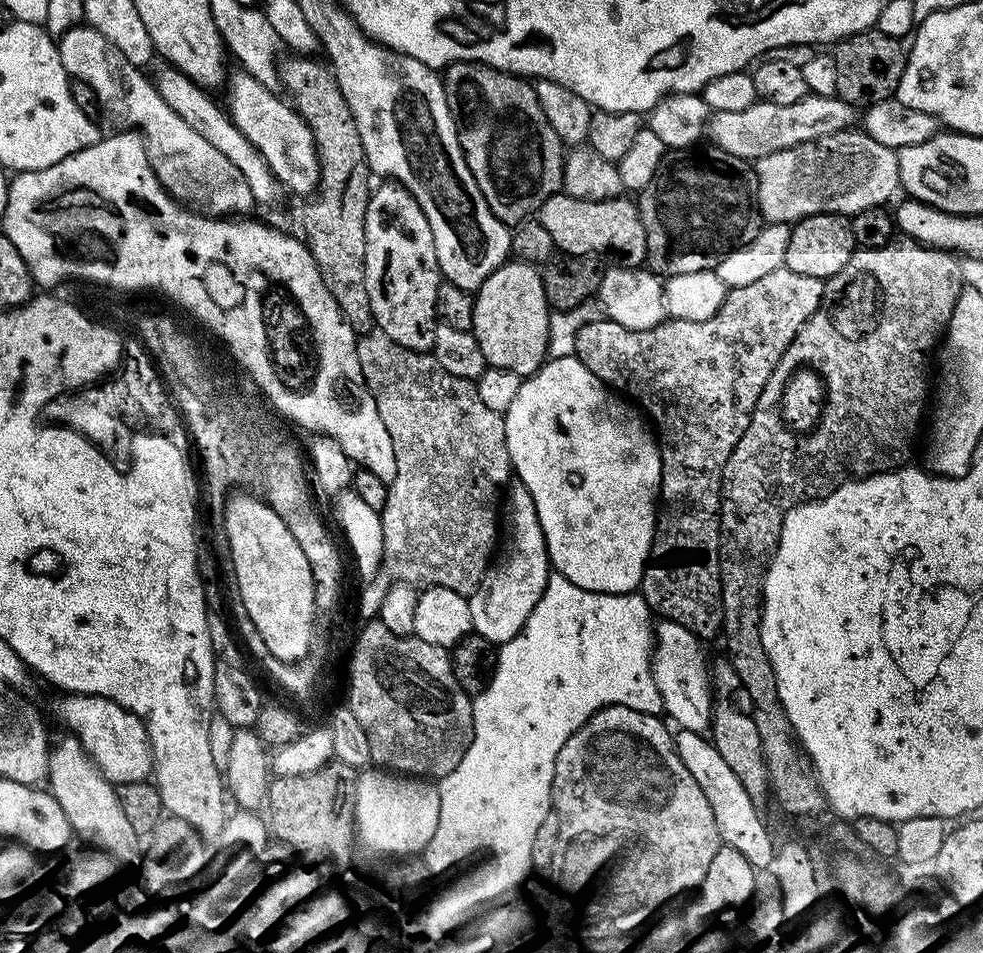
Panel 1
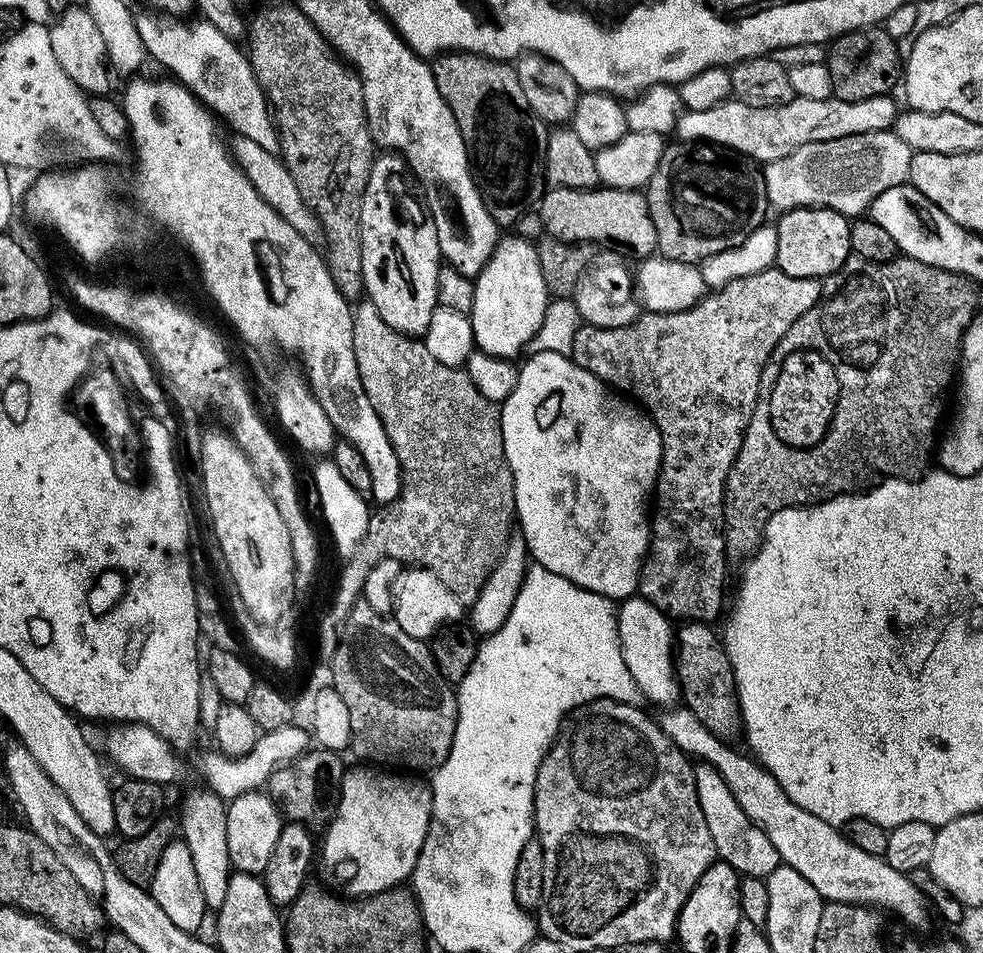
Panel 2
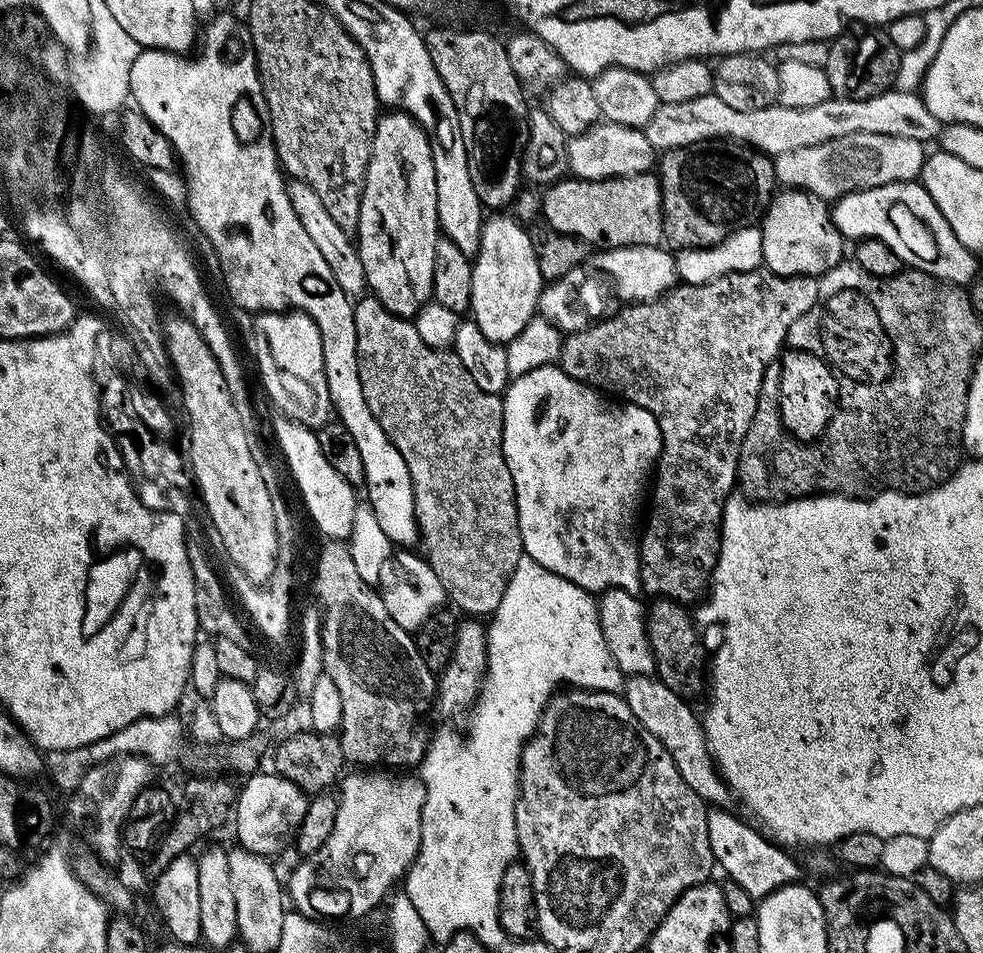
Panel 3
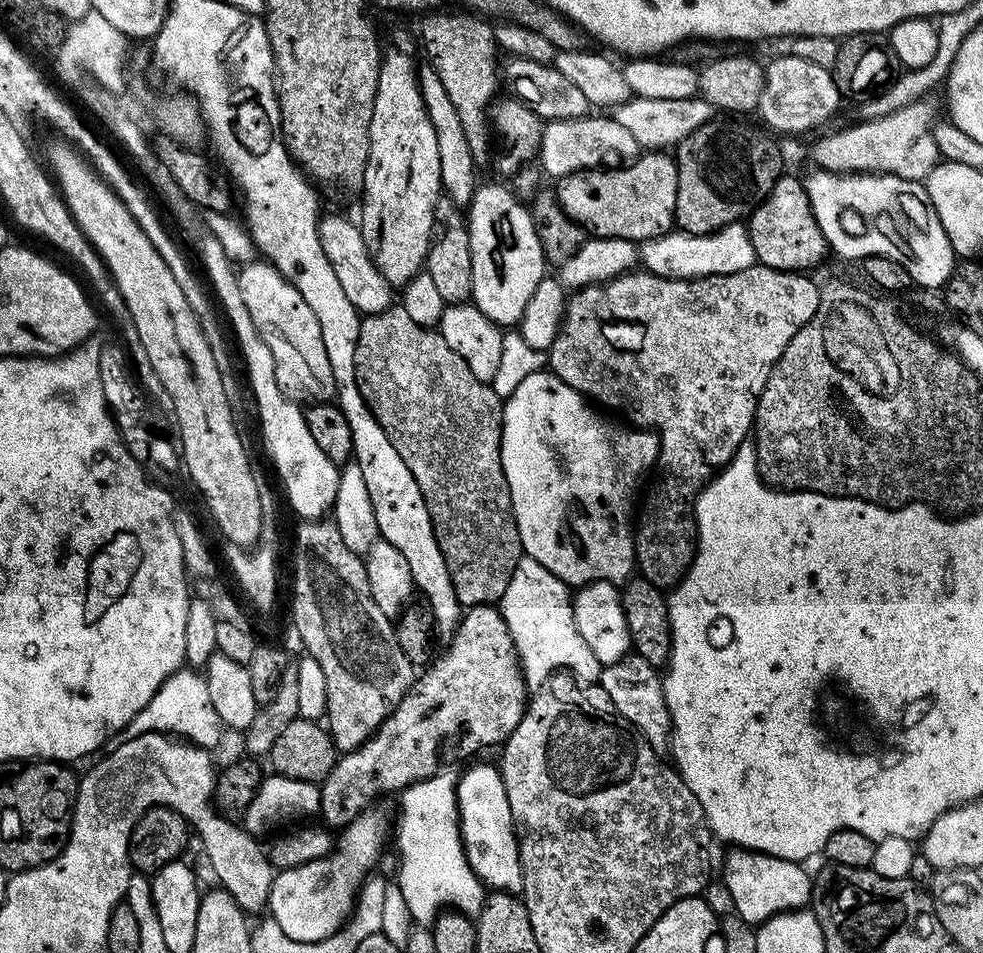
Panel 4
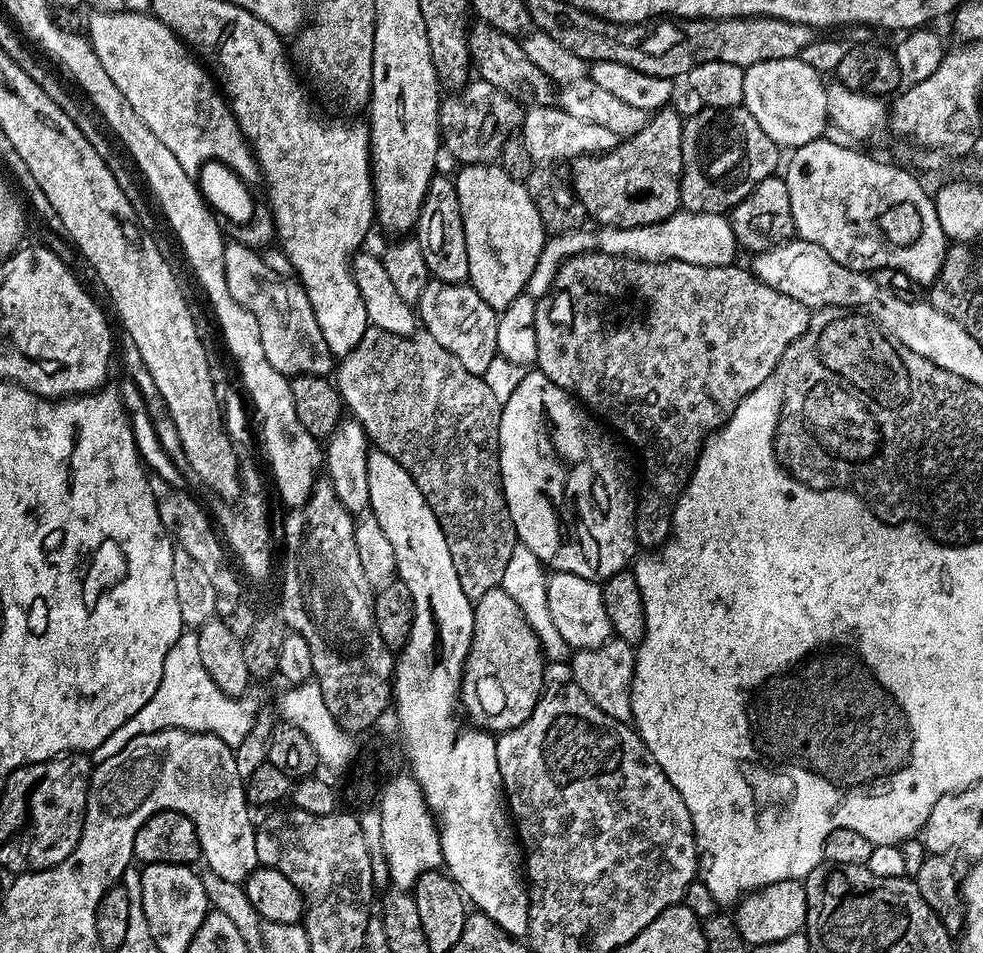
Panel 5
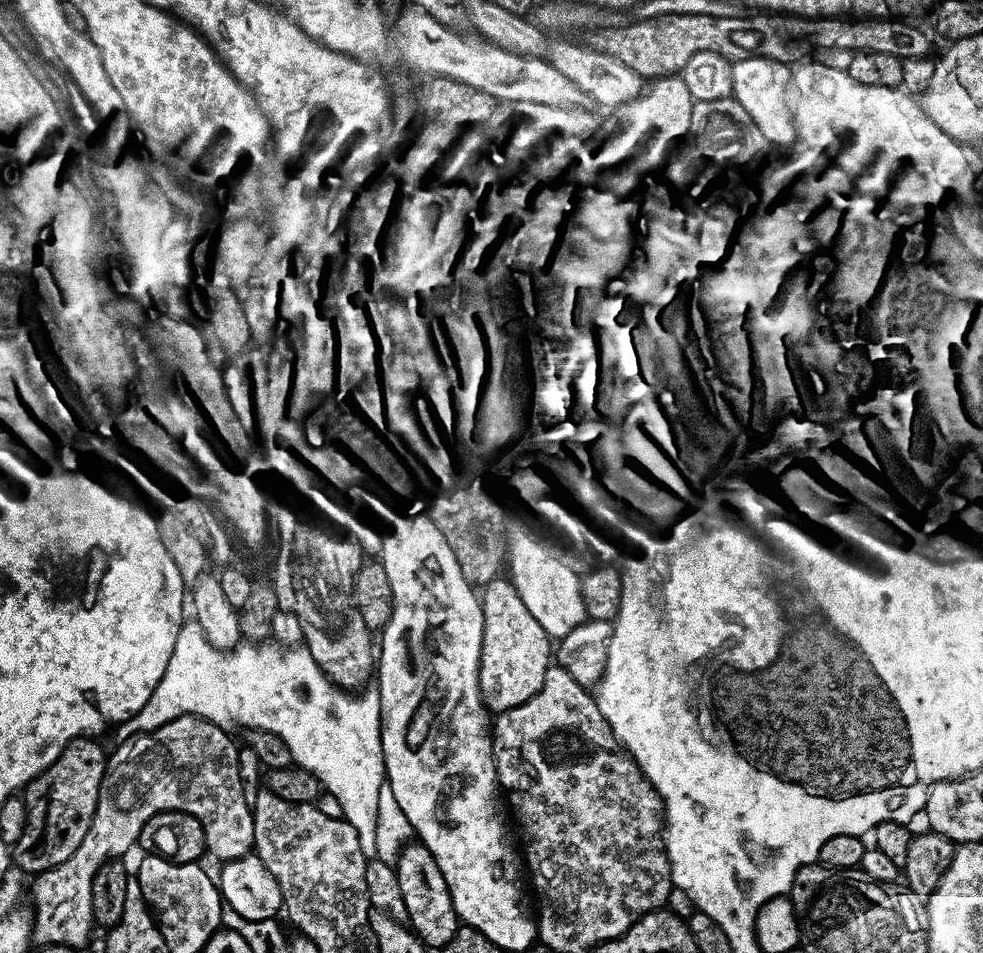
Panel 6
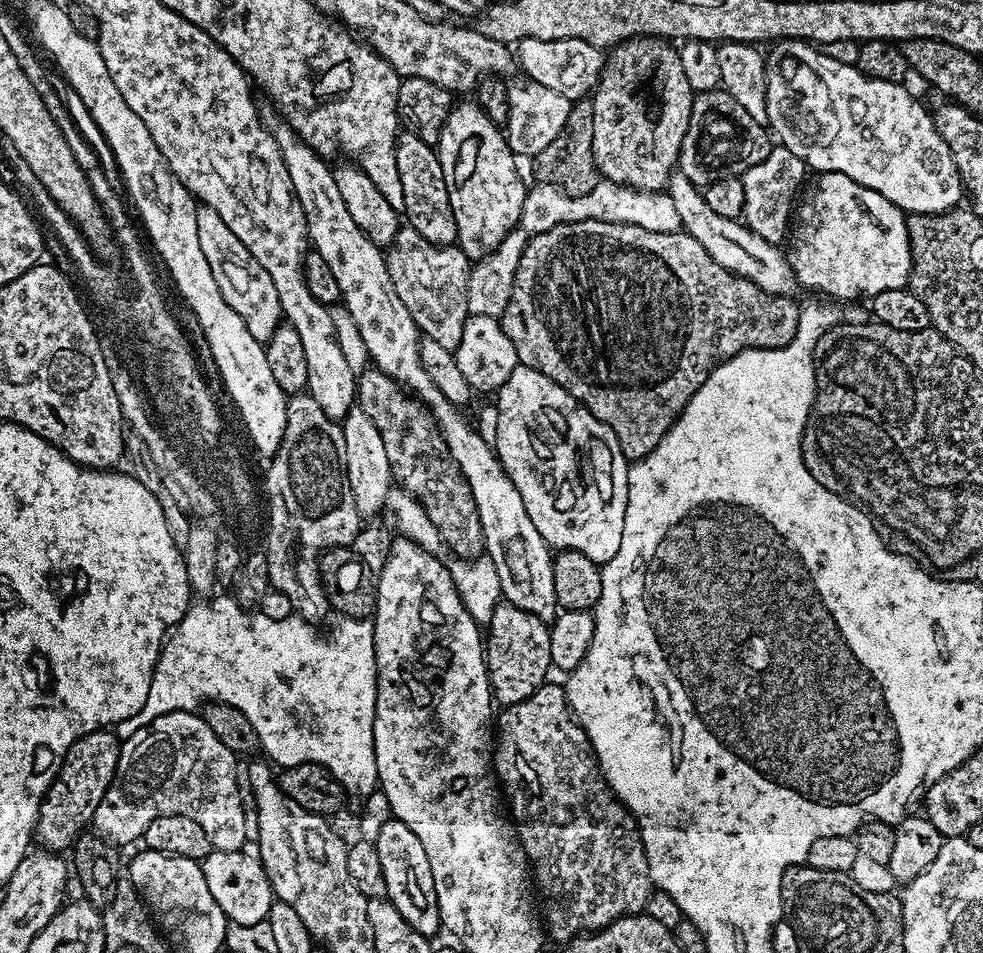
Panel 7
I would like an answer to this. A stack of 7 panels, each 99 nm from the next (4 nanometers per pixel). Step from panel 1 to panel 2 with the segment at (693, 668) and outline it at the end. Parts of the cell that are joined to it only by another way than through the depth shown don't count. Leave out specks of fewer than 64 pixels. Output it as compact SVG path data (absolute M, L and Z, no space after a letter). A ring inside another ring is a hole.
M637 594L619 605L616 625L626 668L630 670L630 678L634 678L640 688L640 696L652 704L675 705L681 699L681 694L674 667L673 621L662 610L658 610L658 606Z

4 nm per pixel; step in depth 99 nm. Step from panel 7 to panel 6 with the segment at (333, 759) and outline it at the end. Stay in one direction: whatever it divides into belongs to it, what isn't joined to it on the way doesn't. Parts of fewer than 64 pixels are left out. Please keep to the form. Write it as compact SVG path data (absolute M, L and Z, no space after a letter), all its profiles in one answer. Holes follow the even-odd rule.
M184 622L174 642L174 654L170 654L170 662L166 662L162 682L158 682L154 694L150 694L150 702L146 702L138 714L123 724L115 725L115 739L123 742L142 732L153 732L155 728L166 726L166 722L177 720L182 715L200 716L221 726L241 724L241 729L257 728L282 738L292 755L292 764L314 774L327 795L337 799L342 808L342 818L354 827L359 836L365 859L378 859L391 865L399 861L413 831L394 794L386 787L381 744L381 700L377 685L370 684L357 694L349 694L345 689L337 688L321 672L318 662L314 662L303 646L241 642L231 650L215 648L210 646L206 634L202 634L195 622Z

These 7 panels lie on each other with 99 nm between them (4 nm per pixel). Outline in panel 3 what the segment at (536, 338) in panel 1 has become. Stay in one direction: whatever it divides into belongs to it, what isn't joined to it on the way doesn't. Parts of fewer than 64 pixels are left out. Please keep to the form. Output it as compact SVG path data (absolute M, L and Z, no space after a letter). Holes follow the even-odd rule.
M496 214L493 218L485 219L480 250L474 257L474 286L472 287L471 319L475 320L478 330L486 334L496 344L506 345L516 335L521 334L523 328L530 322L532 316L537 315L540 306L540 293L545 280L540 276L538 262L534 258L534 246L528 237L528 228L519 220L508 214Z

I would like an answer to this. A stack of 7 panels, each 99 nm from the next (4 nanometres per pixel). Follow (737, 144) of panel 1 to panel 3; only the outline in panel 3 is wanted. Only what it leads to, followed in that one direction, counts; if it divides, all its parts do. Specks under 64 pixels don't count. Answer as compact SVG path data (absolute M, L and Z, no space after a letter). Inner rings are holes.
M883 92L881 96L865 100L837 100L835 98L819 102L816 106L806 106L802 109L773 106L762 110L734 110L726 106L722 98L709 94L702 98L694 98L690 102L674 102L661 104L656 109L654 118L645 124L643 132L650 138L650 144L658 150L681 148L697 144L703 140L734 140L738 144L747 144L759 152L767 152L769 156L786 154L786 150L802 150L802 146L818 146L822 142L830 142L834 138L842 138L846 134L890 134L898 138L910 138L921 142L935 141L942 131L942 125L930 110L926 110L923 95L916 92Z

